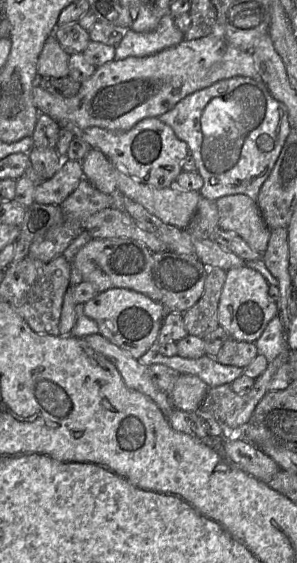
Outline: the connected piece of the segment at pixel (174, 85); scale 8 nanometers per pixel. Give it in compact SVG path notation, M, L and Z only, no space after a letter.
M208 35L196 40L183 40L152 55L106 63L81 84L73 97L53 95L37 85L32 96L39 113L49 115L57 122L123 132L145 118L158 118L198 90L236 76L260 79L252 52L233 47L223 36Z

